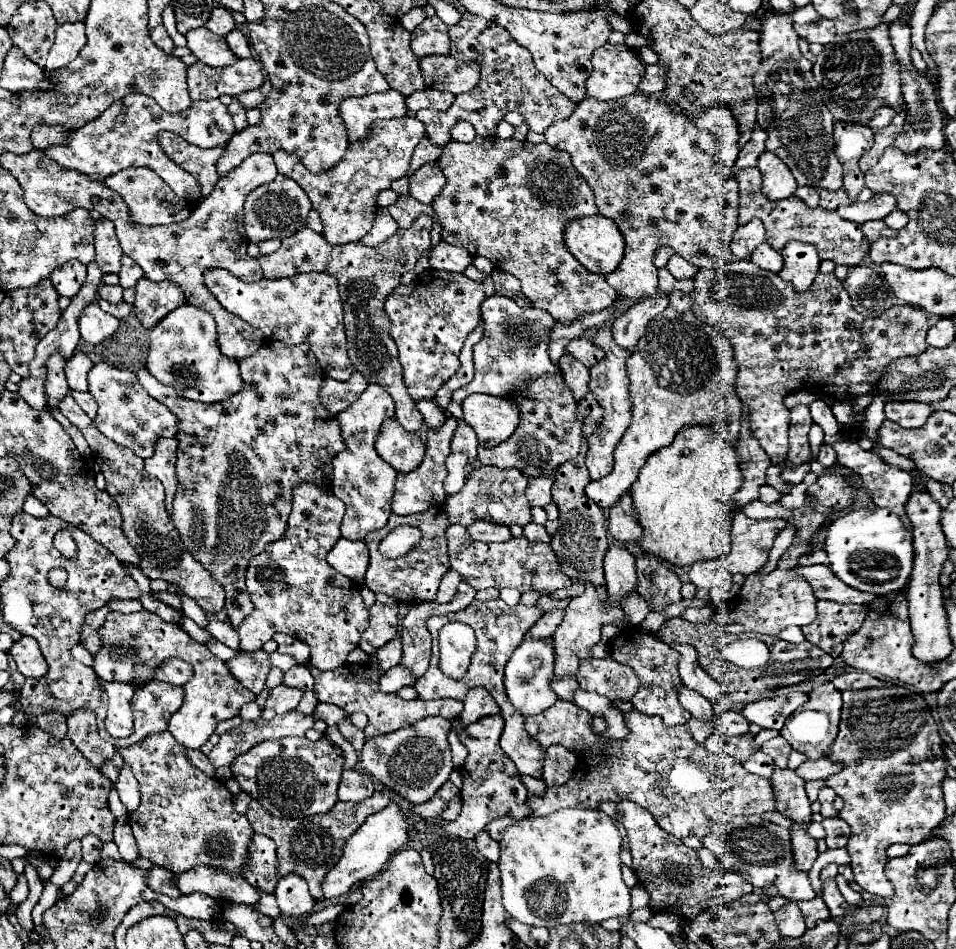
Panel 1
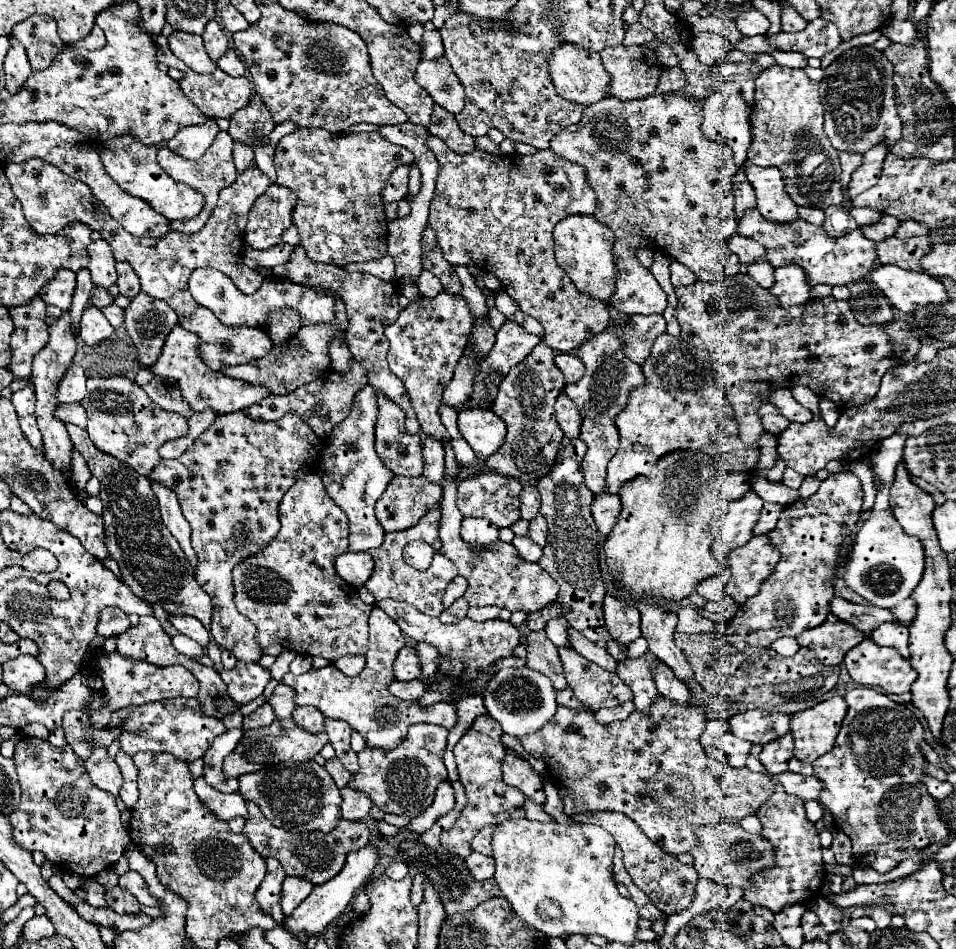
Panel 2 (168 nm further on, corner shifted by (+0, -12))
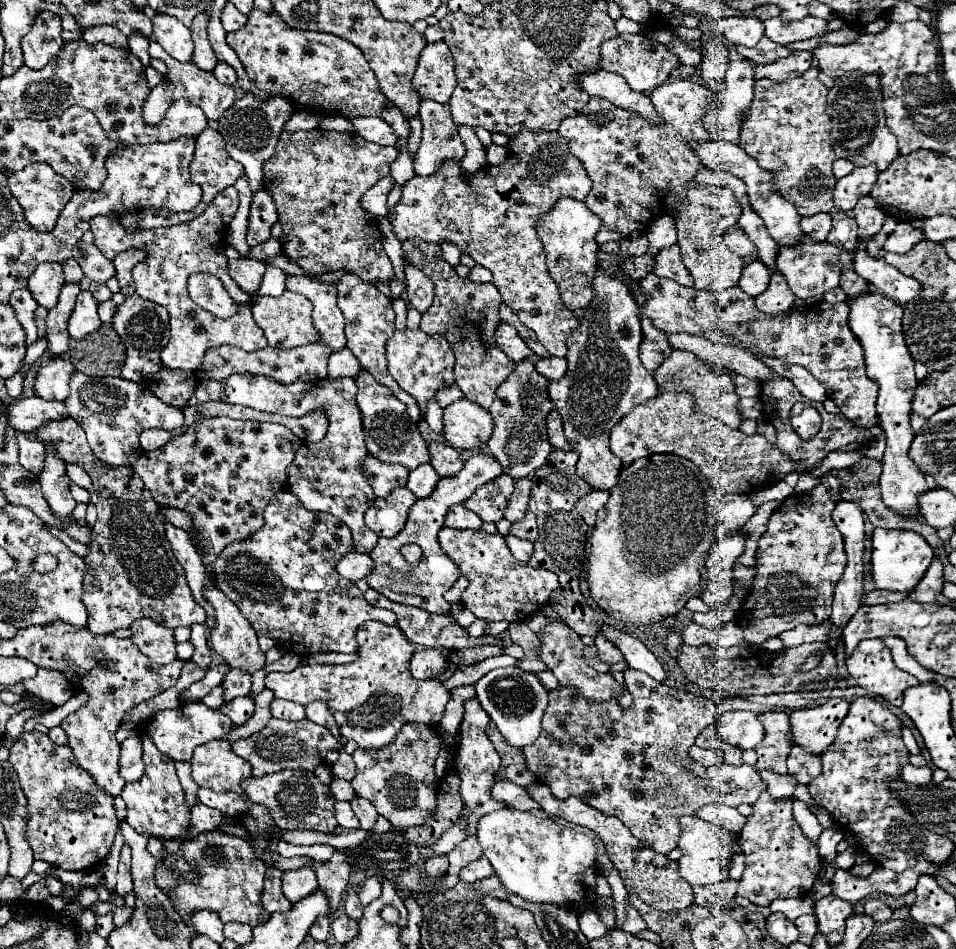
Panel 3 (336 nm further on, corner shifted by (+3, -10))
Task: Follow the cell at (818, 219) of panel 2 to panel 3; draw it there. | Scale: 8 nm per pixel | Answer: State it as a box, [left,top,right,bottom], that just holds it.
[802,213,832,239]

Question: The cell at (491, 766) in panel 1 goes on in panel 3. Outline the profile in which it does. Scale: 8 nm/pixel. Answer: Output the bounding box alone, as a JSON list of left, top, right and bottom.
[454,699,506,835]

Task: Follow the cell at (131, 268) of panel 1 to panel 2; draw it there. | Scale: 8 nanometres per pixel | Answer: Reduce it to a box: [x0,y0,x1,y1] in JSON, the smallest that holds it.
[117,263,141,299]

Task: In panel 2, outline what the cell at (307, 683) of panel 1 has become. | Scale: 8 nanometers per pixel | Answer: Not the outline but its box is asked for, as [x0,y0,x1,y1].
[269,683,297,719]

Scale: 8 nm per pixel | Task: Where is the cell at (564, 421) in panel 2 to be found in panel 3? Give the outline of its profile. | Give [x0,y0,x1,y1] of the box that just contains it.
[546,409,572,451]

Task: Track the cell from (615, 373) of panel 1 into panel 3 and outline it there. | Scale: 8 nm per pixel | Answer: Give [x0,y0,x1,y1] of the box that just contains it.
[548,269,658,489]

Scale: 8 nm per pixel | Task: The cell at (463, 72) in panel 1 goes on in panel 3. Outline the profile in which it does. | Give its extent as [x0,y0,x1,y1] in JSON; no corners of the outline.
[412,41,456,105]

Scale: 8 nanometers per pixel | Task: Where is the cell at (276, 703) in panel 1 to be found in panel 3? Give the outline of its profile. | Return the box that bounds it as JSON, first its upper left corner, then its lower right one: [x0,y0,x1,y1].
[220,695,254,725]

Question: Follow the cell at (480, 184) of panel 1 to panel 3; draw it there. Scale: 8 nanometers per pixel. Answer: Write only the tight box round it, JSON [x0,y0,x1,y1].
[388,131,592,357]

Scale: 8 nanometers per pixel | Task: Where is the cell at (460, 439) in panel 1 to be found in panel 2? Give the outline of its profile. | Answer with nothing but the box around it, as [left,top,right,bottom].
[439,405,459,439]

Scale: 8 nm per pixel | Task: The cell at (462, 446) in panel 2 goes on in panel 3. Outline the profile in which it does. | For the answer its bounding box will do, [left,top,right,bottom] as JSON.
[426,401,444,435]

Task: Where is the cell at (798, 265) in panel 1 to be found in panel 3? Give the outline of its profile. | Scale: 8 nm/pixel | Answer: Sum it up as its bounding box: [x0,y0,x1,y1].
[756,271,796,315]

